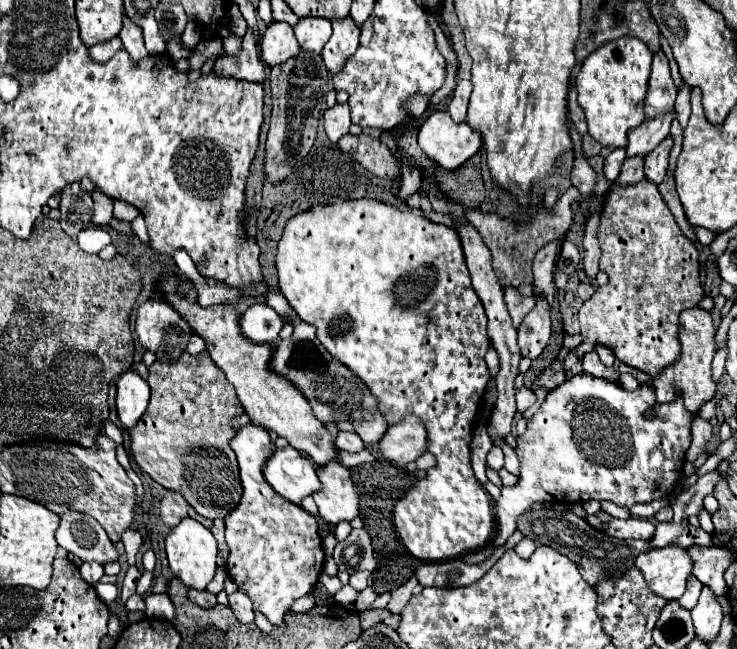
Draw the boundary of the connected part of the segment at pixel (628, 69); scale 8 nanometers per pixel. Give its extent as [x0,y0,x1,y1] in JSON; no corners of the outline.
[578,36,652,148]

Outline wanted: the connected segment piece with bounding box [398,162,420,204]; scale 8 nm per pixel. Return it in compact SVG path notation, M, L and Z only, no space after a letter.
M406 162L402 164L402 170L404 170L404 180L402 180L402 186L400 186L400 190L398 190L398 200L402 202L402 204L406 204L406 200L418 190L418 186L420 186L420 172L418 170L410 170L408 166L406 166Z

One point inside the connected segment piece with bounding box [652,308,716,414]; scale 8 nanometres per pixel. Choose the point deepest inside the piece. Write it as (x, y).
(691, 377)

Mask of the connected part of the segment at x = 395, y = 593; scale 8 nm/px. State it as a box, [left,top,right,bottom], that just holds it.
[386,578,418,614]

